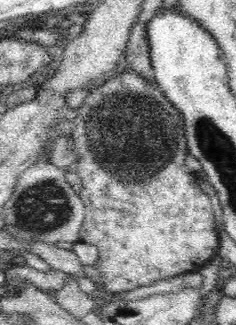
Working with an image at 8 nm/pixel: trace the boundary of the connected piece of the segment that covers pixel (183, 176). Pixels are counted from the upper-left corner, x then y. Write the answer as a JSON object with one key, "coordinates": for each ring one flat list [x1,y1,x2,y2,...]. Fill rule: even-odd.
{"coordinates":[[123,69,117,73,114,79,110,79,103,86,94,89,88,97,84,99,84,103,77,108,78,115,73,122,73,133,75,149,80,155,76,172,81,177,83,190,80,193,83,204,85,205,85,218,80,227,80,241,96,245,99,249,99,260,95,266,84,267,84,277,92,280,98,290,107,292,107,294,122,293,122,291,132,291,136,287,144,287,150,285,159,279,166,279,180,275,182,273,198,272,206,263,210,262,219,251,219,233,216,232,216,224,214,222,214,210,210,204,210,197,204,192,198,183,196,183,196,174,192,173,186,164,184,164,188,154,187,141,183,128,181,113,172,105,171,101,158,90,154,77,150,82,146,82,136,72,130,69],[108,185,114,185,120,191,128,191,132,195,132,201,126,201,126,197,122,199,122,195,108,195]]}

